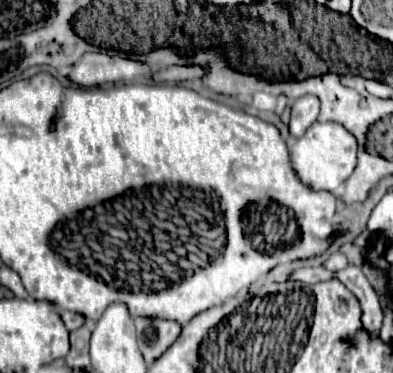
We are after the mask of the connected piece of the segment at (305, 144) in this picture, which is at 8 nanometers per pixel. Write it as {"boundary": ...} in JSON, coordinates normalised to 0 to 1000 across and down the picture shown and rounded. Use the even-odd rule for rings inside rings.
{"boundary":[[[802,327],[746,391],[740,391],[740,434],[771,493],[796,509],[858,509],[868,488],[878,488],[903,445],[908,445],[908,402],[913,381],[898,359],[858,327]]]}

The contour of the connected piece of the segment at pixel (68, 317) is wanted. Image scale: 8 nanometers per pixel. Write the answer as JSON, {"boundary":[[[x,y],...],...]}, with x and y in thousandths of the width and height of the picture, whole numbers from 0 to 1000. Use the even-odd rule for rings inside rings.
{"boundary":[[[155,836],[155,853],[160,853],[170,885],[196,885],[216,869],[216,847],[206,847],[196,836]]]}

